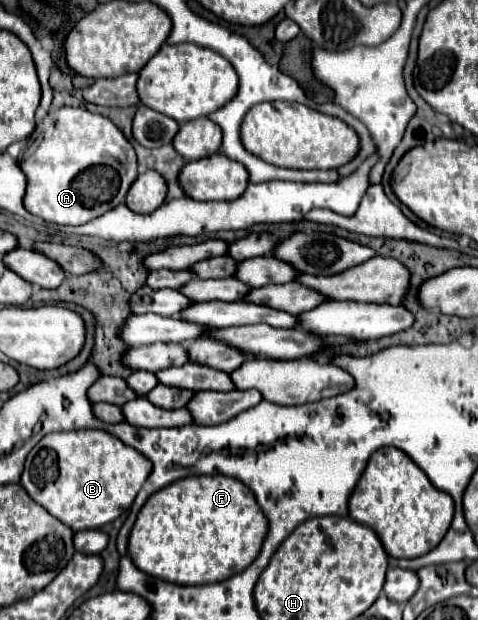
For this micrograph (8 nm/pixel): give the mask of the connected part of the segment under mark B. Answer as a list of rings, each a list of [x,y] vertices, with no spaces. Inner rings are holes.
[[[97,429],[53,433],[27,455],[21,485],[33,501],[75,531],[99,529],[131,507],[149,477],[151,461],[137,449]]]

